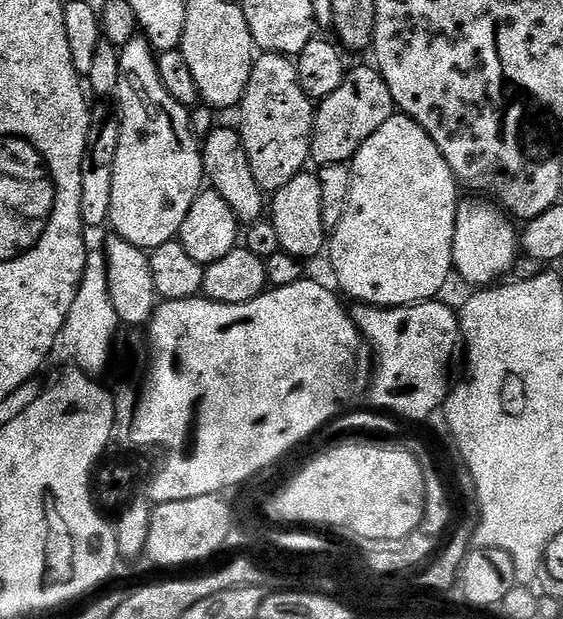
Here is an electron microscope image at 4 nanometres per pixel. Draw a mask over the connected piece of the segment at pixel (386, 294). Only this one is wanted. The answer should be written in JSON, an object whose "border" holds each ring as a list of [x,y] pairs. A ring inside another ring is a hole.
{"border":[[[397,113],[381,125],[350,160],[352,180],[350,197],[342,213],[342,221],[331,232],[326,255],[332,258],[332,271],[340,282],[339,290],[356,299],[357,304],[374,307],[408,307],[411,303],[427,303],[448,283],[453,274],[452,250],[456,228],[456,174],[446,165],[446,157],[434,141],[409,115]]]}

